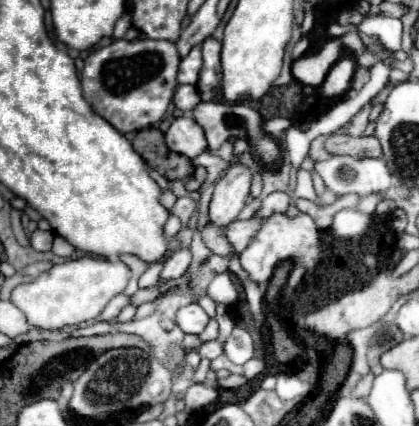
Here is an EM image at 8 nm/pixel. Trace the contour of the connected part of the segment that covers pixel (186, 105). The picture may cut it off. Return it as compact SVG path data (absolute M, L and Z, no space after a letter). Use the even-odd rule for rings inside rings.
M180 85L180 87L176 89L174 105L176 105L180 111L190 111L198 101L200 101L200 95L198 95L198 89L196 89L194 85Z

